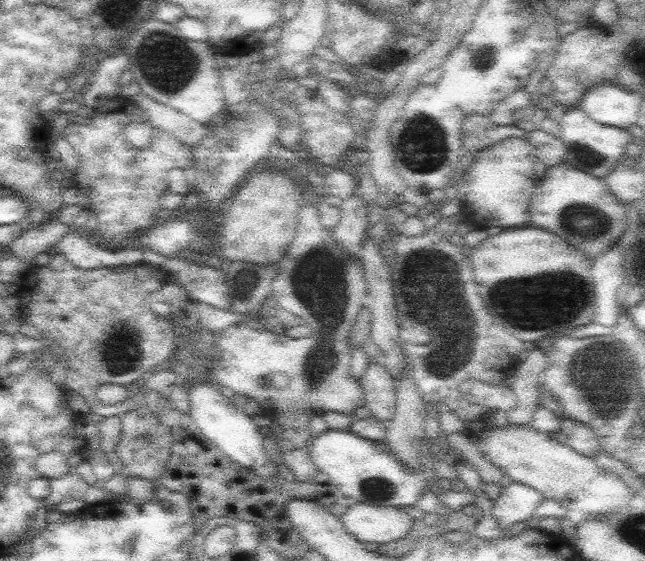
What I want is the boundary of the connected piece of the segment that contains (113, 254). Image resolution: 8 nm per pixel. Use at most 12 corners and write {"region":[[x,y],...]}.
{"region":[[81,229],[57,247],[82,270],[145,260],[139,247],[114,249],[92,244]]}

